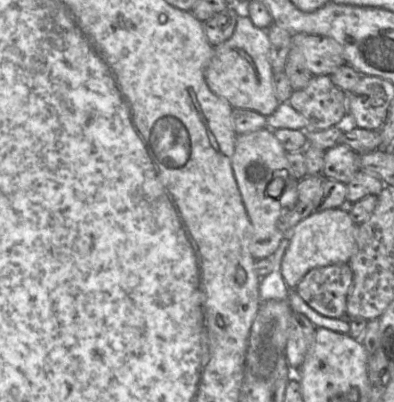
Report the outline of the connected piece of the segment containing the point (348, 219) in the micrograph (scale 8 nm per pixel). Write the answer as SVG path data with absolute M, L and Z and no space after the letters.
M331 208L314 211L294 226L288 235L289 245L281 261L281 274L288 288L295 289L308 271L316 267L348 263L356 251L357 224L349 211Z

